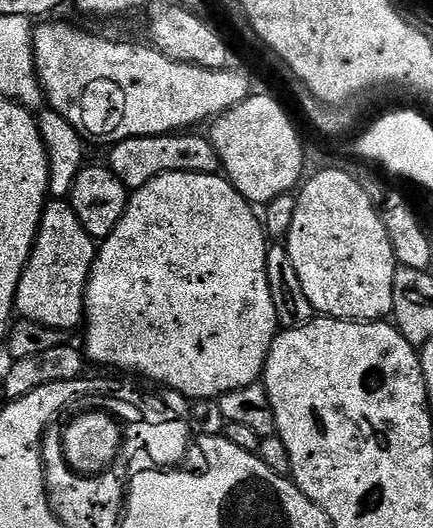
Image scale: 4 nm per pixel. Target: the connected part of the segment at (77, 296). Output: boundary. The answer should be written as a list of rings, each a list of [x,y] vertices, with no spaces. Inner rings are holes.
[[[50,201],[41,217],[33,251],[17,285],[16,313],[24,321],[38,322],[49,330],[76,331],[76,326],[78,329],[85,321],[85,289],[89,283],[89,273],[93,262],[97,259],[97,247],[98,243],[84,230],[79,216],[76,215],[68,201]]]

